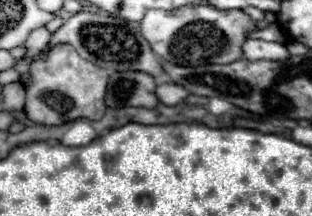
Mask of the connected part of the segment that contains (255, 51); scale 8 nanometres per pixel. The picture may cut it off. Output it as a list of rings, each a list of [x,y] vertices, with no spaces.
[[[246,40],[244,42],[244,56],[248,60],[274,60],[274,62],[284,62],[284,60],[290,58],[290,52],[280,42]]]

